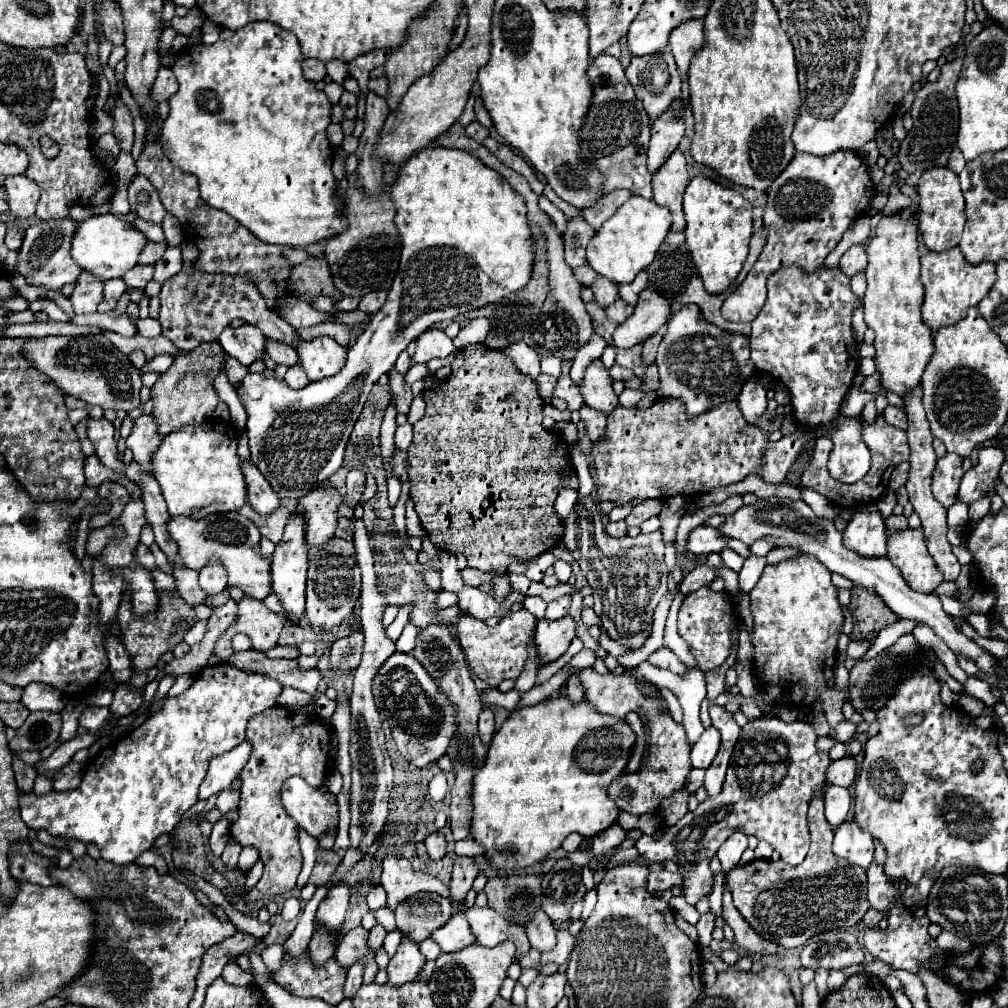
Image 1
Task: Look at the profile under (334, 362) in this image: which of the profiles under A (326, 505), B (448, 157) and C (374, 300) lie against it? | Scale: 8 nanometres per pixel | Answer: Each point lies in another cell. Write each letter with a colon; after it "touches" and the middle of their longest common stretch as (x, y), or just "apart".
A: apart
B: touches (333, 373)
C: apart

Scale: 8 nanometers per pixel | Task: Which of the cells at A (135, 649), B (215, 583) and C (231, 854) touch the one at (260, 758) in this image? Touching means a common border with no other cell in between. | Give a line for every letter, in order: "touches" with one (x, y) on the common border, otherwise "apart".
A: apart
B: apart
C: touches (236, 840)

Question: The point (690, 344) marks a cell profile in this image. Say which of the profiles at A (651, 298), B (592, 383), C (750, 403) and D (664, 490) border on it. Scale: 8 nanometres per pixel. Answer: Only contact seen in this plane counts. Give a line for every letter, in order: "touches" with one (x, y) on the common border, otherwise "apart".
A: touches (667, 319)
B: apart
C: touches (744, 384)
D: touches (684, 405)

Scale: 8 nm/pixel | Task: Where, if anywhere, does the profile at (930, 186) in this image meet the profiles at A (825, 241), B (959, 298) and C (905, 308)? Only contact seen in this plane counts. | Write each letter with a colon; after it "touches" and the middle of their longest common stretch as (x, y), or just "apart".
A: apart
B: touches (942, 250)
C: touches (918, 232)

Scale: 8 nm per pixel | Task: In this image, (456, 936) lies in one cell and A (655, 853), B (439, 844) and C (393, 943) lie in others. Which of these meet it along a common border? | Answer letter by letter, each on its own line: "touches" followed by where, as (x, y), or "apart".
A: apart
B: apart
C: apart

